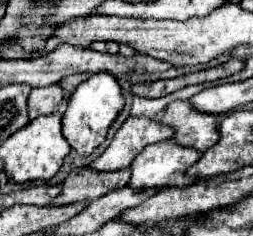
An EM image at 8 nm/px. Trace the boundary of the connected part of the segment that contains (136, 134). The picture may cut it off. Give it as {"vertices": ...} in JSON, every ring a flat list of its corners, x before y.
{"vertices":[[129,117,123,127,115,133,113,143,107,151,91,163,97,171,117,171,131,165,131,161,151,143,165,141,173,137,173,127,149,119,149,117]]}

